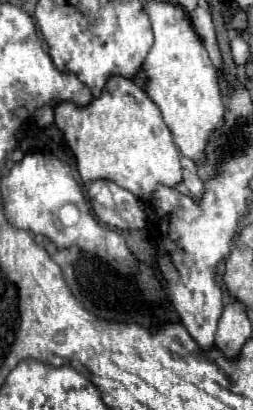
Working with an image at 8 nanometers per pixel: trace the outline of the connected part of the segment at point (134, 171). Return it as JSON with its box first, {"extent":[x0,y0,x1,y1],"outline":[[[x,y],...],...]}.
{"extent":[53,75,183,201],"outline":[[[113,75],[105,83],[101,95],[93,97],[89,105],[81,107],[77,103],[63,101],[55,105],[53,113],[55,125],[63,131],[65,141],[77,159],[83,183],[111,179],[147,201],[159,183],[175,187],[183,179],[183,167],[161,111],[131,79]]]}

